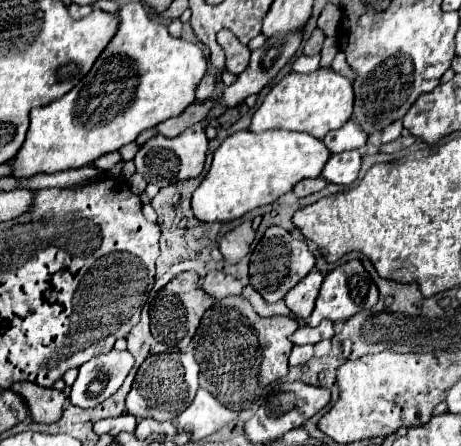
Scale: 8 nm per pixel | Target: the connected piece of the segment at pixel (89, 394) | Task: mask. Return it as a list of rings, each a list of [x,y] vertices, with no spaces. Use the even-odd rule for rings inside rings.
[[[118,350],[94,356],[78,368],[78,378],[72,384],[70,402],[78,408],[94,408],[118,392],[128,372],[134,366],[134,356]]]

